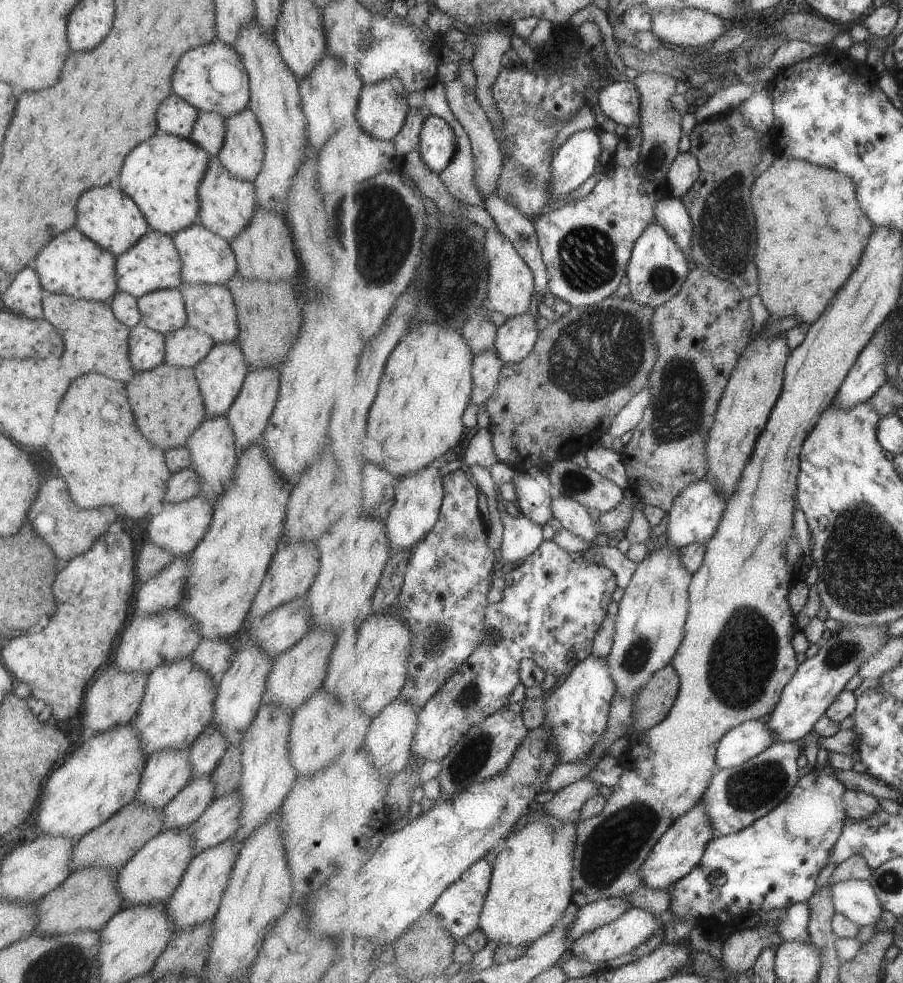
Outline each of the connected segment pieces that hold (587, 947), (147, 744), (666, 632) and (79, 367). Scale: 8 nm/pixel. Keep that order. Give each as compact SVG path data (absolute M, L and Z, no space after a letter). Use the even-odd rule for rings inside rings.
M630 906L630 909L623 914L622 917L594 930L592 933L580 936L571 944L571 950L568 955L590 963L613 960L613 958L623 956L623 954L629 954L629 952L633 952L635 948L639 948L643 942L647 942L647 940L659 930L659 926L663 925L657 920L657 915Z
M189 655L158 664L148 674L144 695L133 720L146 758L165 747L191 746L195 737L212 723L216 686L216 679L202 671Z
M661 538L650 555L638 564L637 570L624 590L616 616L616 633L608 656L617 693L635 698L636 692L649 679L672 662L685 636L685 623L690 611L690 586L694 574L682 561L679 545Z
M43 290L42 309L44 319L61 335L64 349L59 358L60 370L67 378L77 378L89 372L109 376L121 382L129 382L133 378L135 372L128 359L129 329L115 318L107 303L76 299Z

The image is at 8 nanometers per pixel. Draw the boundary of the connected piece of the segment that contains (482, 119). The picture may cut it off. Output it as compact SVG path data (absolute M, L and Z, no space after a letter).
M460 79L448 82L446 84L446 95L454 115L465 127L470 139L472 140L472 149L474 152L476 166L476 186L483 193L492 193L498 189L499 179L502 176L504 165L504 152L502 144L496 135L496 128L490 119L488 112L483 108L476 95L476 89L469 89Z

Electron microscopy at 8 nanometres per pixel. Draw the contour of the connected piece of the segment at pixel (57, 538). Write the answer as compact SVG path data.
M51 478L47 482L41 481L36 499L29 507L26 518L34 531L51 546L55 556L68 561L87 552L103 533L108 532L109 524L119 520L120 514L113 512L113 508L84 509L77 506L70 497L65 480Z

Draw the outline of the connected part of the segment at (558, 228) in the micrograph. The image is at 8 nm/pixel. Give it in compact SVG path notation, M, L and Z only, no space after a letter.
M629 127L619 139L619 146L629 146L629 148L619 148L617 156L614 156L615 178L600 177L587 196L571 204L567 203L556 211L541 213L533 218L542 255L549 271L550 292L571 304L571 307L588 307L615 294L620 284L627 279L628 266L636 240L650 224L657 223L655 207L660 199L654 193L653 188L661 182L650 179L638 169L641 158L640 148L643 143L644 136L641 127Z

